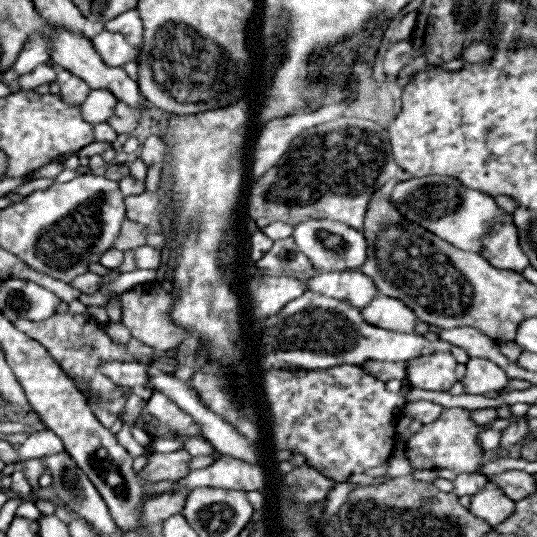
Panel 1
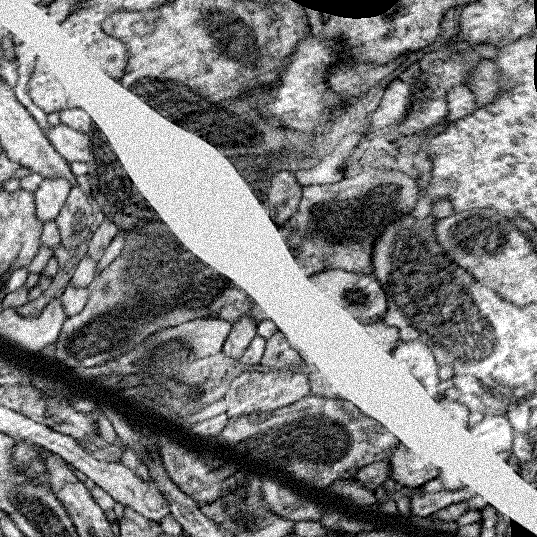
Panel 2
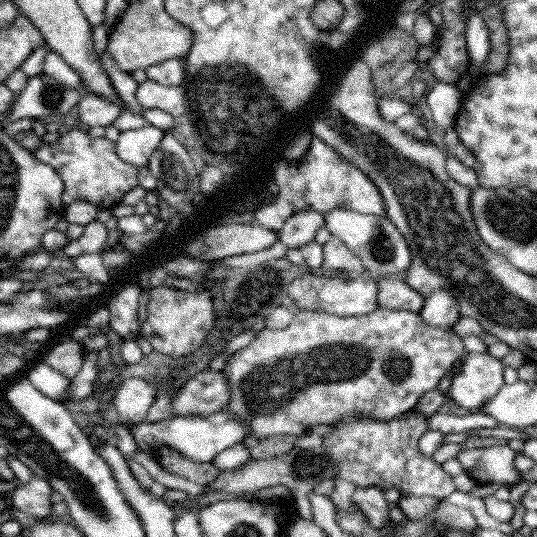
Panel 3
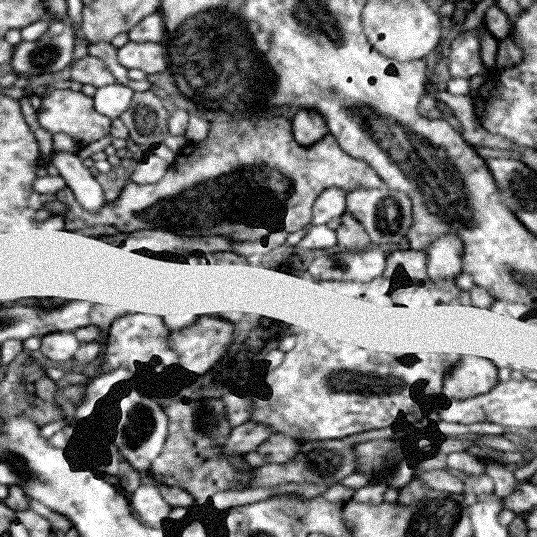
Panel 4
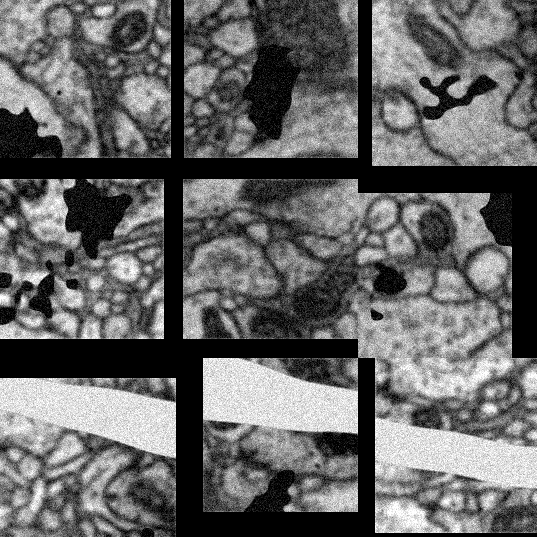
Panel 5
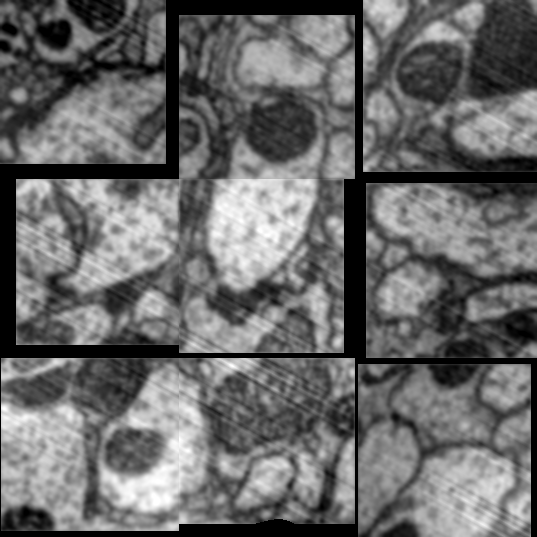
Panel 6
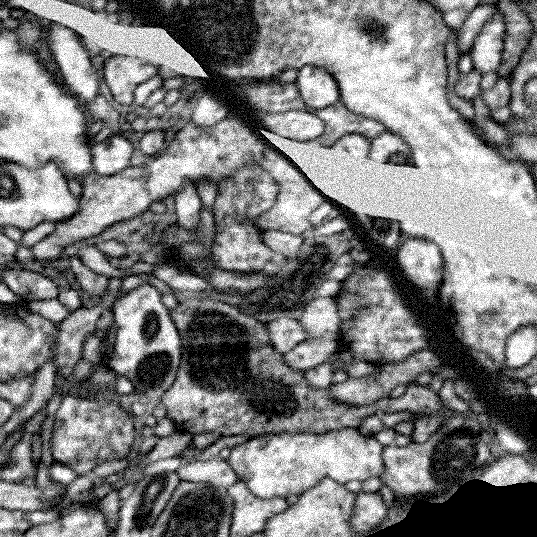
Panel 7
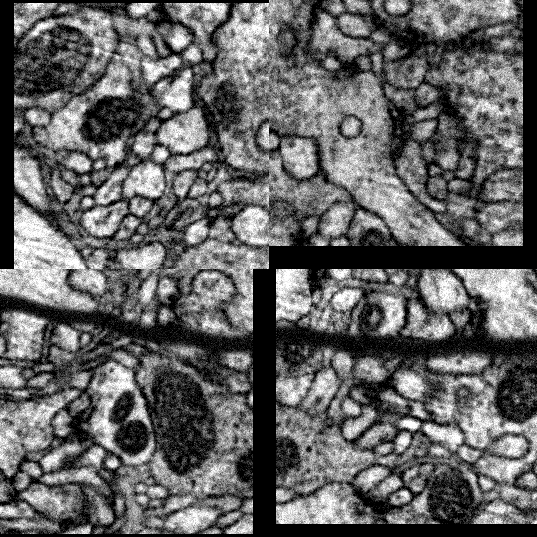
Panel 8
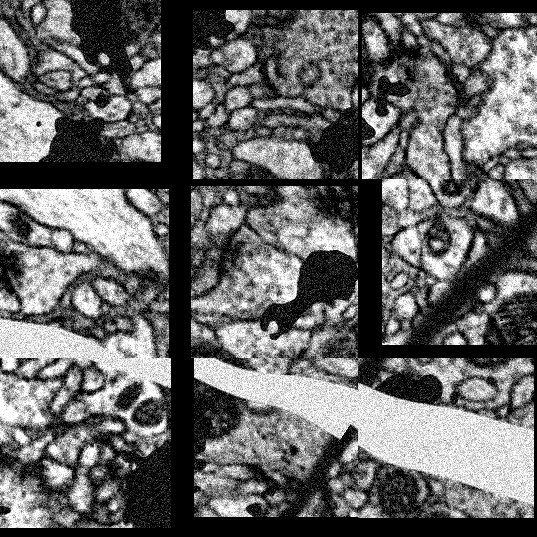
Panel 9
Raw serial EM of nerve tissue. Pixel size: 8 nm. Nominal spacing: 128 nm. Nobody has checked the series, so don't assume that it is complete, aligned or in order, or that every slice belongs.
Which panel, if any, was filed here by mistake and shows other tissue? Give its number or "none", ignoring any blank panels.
6

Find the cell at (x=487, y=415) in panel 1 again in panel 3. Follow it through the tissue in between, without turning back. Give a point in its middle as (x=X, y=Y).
(x=472, y=443)

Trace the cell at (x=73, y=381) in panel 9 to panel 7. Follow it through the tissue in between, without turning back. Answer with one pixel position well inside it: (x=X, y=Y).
(x=96, y=350)

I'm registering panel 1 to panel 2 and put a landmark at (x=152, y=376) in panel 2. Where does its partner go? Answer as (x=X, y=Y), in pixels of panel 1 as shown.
(x=210, y=259)

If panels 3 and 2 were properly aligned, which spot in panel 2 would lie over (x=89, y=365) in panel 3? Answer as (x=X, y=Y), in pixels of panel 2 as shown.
(x=51, y=409)

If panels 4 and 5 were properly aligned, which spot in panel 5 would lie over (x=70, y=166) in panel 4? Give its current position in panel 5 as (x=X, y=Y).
(x=136, y=153)

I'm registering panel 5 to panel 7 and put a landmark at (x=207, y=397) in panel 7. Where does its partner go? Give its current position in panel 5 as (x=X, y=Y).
(x=280, y=435)

